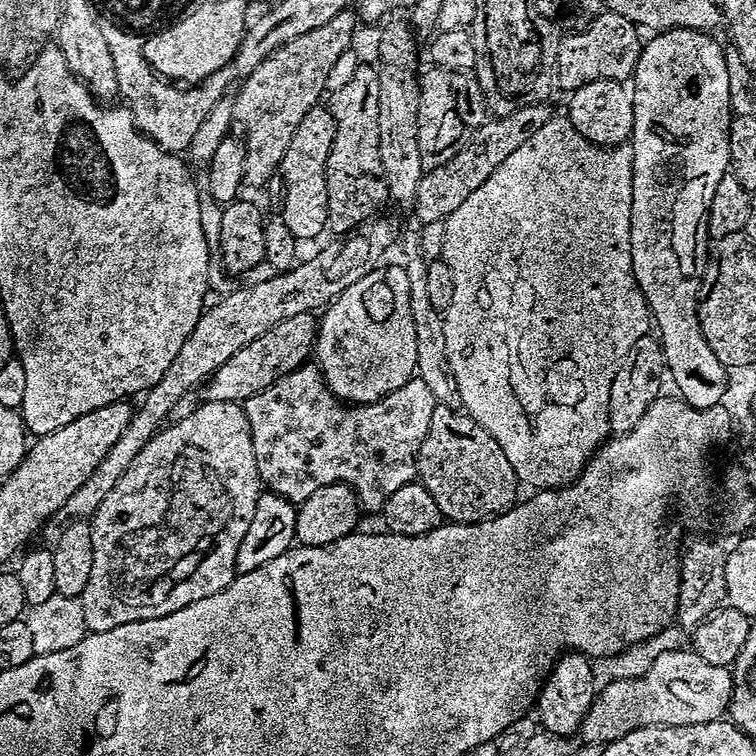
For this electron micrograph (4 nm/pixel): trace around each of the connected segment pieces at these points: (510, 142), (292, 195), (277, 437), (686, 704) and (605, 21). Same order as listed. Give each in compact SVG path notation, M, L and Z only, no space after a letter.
M537 102L505 116L485 119L456 149L454 158L450 158L442 166L425 171L424 177L418 182L414 201L417 221L429 224L435 220L444 221L450 214L454 214L454 210L458 210L458 206L462 206L462 202L466 202L466 198L470 198L470 194L474 194L474 190L478 190L478 186L482 186L482 182L490 178L490 174L504 167L506 158L510 158L510 154L514 154L514 150L518 150L518 146L522 146L522 142L526 142L537 130L542 130L542 126L546 126L553 115L553 109L548 109L544 102Z
M317 106L299 122L290 146L282 155L275 175L280 178L280 212L278 219L297 242L325 235L328 227L328 199L326 198L326 158L334 142L334 118L327 107Z
M315 363L296 368L242 404L250 422L261 485L269 492L299 502L327 484L347 484L355 488L356 499L365 513L379 513L398 486L406 486L417 479L416 455L426 438L426 430L430 430L430 418L434 418L438 403L436 394L424 380L413 378L374 402L350 404L328 389L324 373Z
M691 650L664 653L646 674L632 680L611 680L599 689L578 733L581 745L612 744L635 728L651 724L686 726L721 719L732 701L732 673L722 666L710 666Z
M601 11L600 15L593 16L587 21L588 24L581 32L572 32L564 41L557 43L554 48L554 80L557 85L561 84L565 90L581 88L586 86L586 82L595 80L618 80L627 81L636 68L636 62L640 57L642 47L641 33L637 25L631 20L627 20L622 14Z

